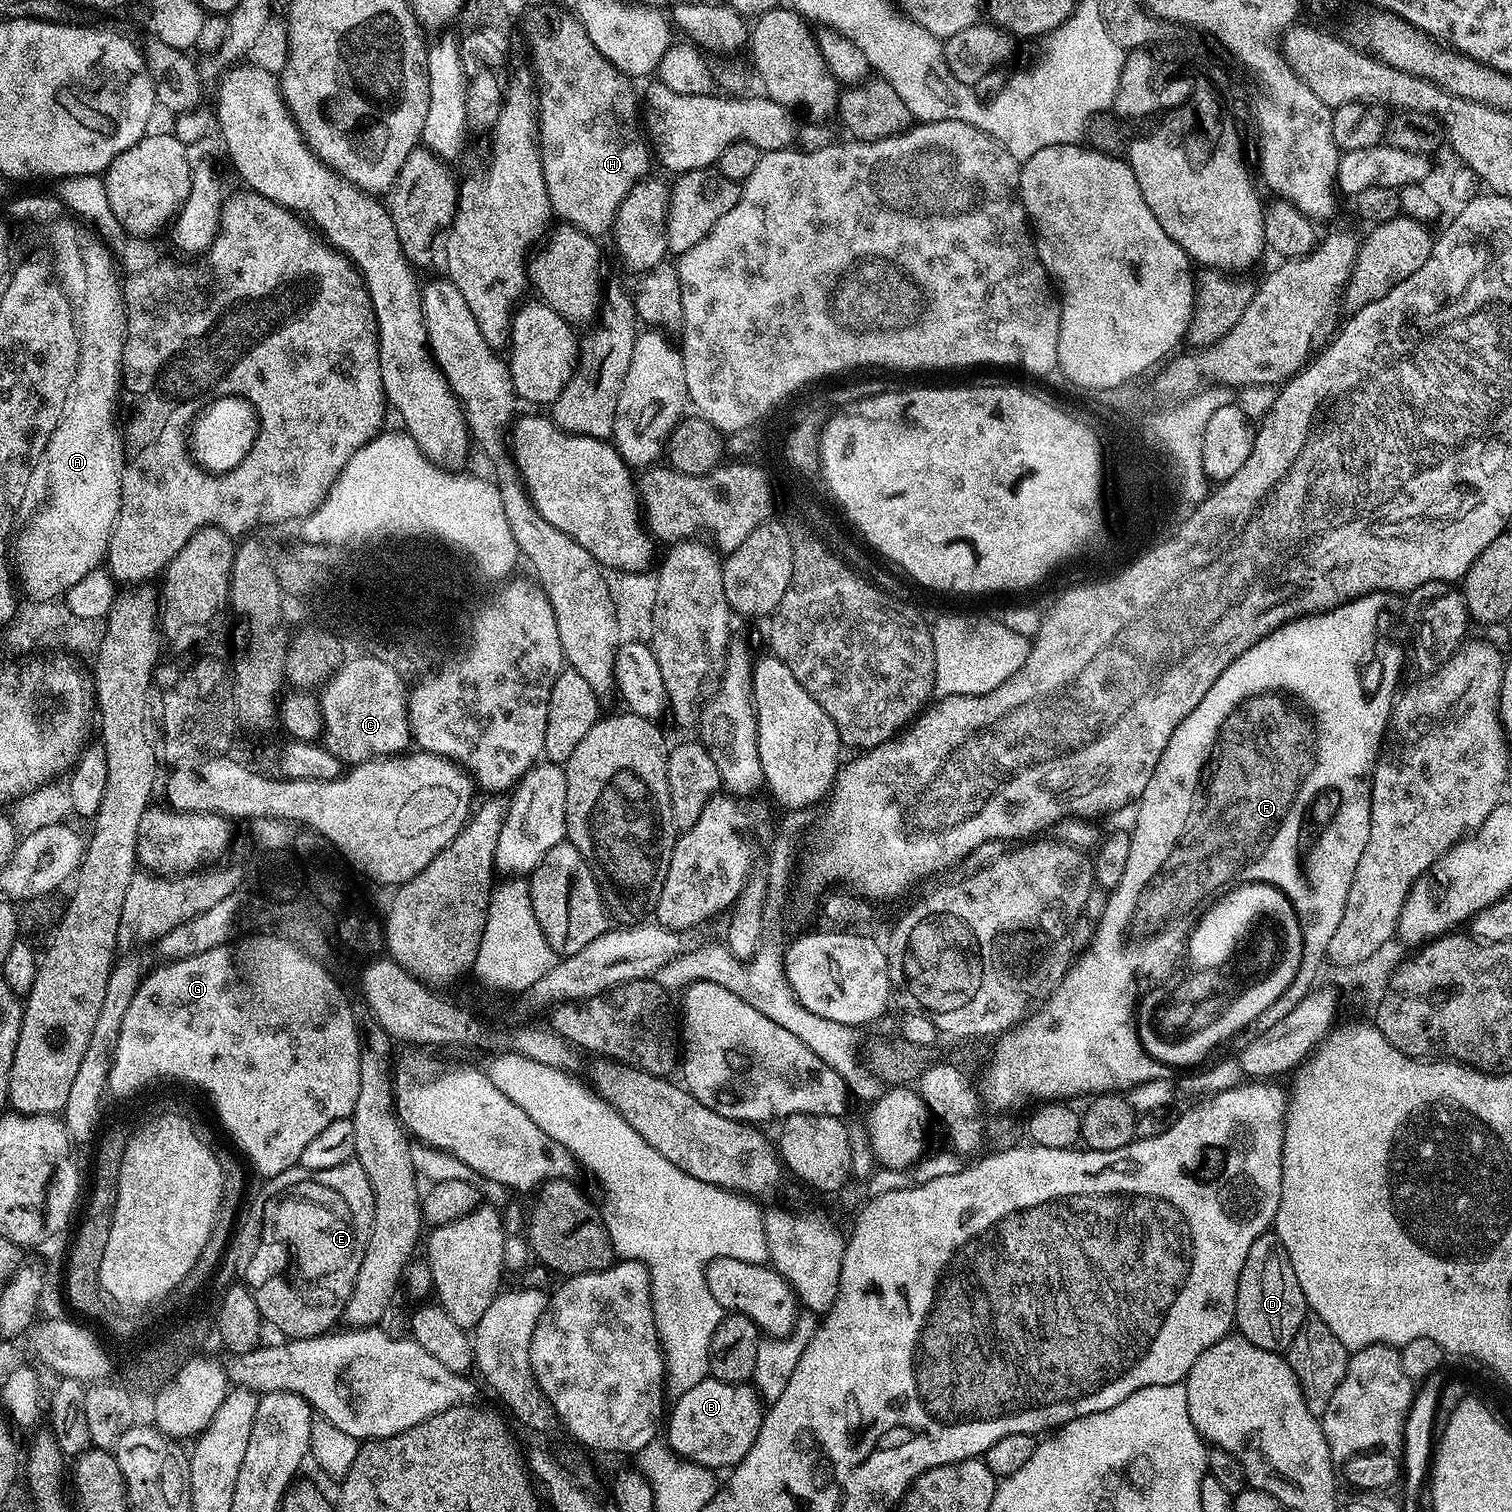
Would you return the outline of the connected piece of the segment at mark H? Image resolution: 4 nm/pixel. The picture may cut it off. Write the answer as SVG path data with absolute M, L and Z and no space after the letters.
M555 3L540 4L532 8L524 16L524 40L532 51L532 68L536 71L536 84L540 87L540 102L538 98L538 147L540 149L540 166L546 184L546 194L550 200L550 206L557 217L560 216L565 225L575 228L585 235L600 238L607 233L616 221L616 211L622 206L622 202L633 187L640 184L649 175L648 156L650 160L650 144L642 135L642 124L638 119L638 92L632 89L633 81L625 76L623 72L616 69L609 60L590 42L590 34L580 25L573 13L567 8L558 8Z

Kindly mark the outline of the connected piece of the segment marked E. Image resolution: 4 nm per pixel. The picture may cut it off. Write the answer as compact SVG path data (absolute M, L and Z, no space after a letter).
M355 1158L342 1166L319 1172L324 1204L316 1204L315 1175L305 1175L305 1180L296 1180L293 1184L292 1178L292 1172L283 1172L263 1181L264 1189L253 1198L252 1209L243 1213L242 1223L234 1236L234 1248L236 1244L239 1279L252 1293L261 1317L267 1323L269 1320L278 1331L285 1332L285 1337L301 1340L325 1335L337 1327L336 1319L339 1321L343 1317L344 1307L348 1305L358 1278L358 1266L362 1266L362 1258L366 1254L374 1222L375 1200L370 1178Z

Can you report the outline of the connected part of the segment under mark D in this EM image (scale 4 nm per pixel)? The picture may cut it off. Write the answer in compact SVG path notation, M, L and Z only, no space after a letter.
M1275 1231L1263 1232L1254 1238L1250 1254L1238 1278L1238 1294L1234 1298L1234 1324L1239 1335L1245 1336L1262 1350L1283 1353L1294 1342L1294 1334L1306 1323L1310 1309L1298 1286L1298 1274L1290 1266L1290 1254L1277 1238Z

